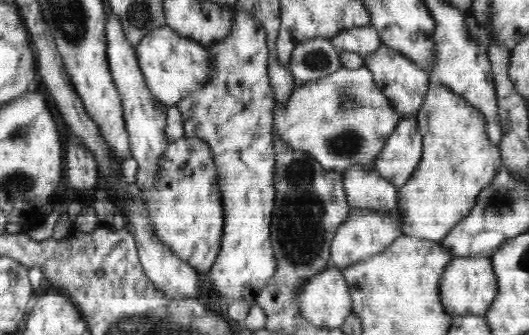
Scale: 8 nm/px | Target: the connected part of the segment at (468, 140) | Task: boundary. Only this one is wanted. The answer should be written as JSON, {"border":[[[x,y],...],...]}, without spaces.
{"border":[[[432,82],[416,114],[424,150],[420,164],[398,189],[401,234],[441,241],[476,204],[479,192],[496,176],[503,162],[487,135],[484,115],[448,87]]]}

